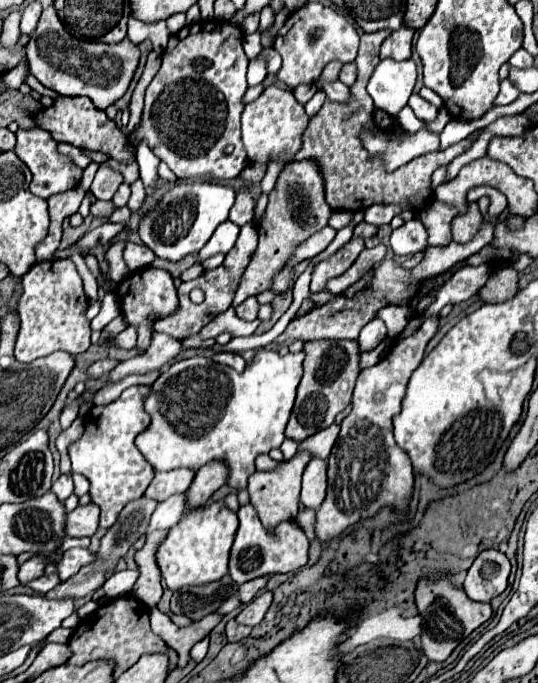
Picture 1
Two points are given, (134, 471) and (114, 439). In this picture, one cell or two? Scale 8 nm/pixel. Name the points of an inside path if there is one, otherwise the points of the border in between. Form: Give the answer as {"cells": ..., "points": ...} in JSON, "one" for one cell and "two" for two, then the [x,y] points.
{"cells":"one","points":[[115,458]]}

